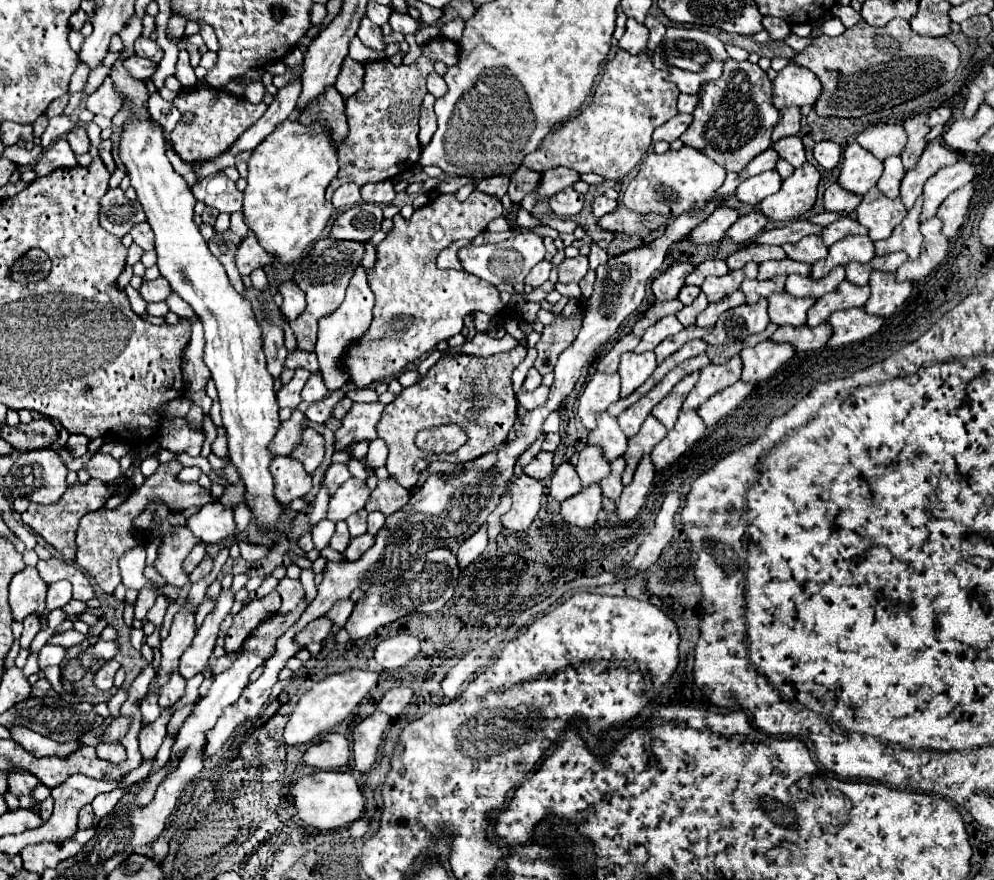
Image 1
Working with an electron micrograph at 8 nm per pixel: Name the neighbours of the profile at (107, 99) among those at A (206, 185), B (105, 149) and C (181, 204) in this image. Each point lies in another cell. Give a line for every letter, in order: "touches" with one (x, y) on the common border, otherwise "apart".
A: apart
B: apart
C: touches (115, 89)

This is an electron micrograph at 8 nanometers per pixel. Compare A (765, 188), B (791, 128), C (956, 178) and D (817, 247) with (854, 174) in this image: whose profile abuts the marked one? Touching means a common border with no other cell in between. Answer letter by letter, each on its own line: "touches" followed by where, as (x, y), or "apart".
A: apart
B: apart
C: apart
D: apart

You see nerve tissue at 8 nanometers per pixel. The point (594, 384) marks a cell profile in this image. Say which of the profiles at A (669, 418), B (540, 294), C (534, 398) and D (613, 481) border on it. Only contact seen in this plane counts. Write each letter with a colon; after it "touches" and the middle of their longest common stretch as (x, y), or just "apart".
A: apart
B: apart
C: apart
D: apart

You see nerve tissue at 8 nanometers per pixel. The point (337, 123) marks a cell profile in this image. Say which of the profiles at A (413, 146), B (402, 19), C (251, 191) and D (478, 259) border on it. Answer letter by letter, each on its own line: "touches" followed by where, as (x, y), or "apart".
A: touches (346, 121)
B: apart
C: touches (321, 124)
D: apart

